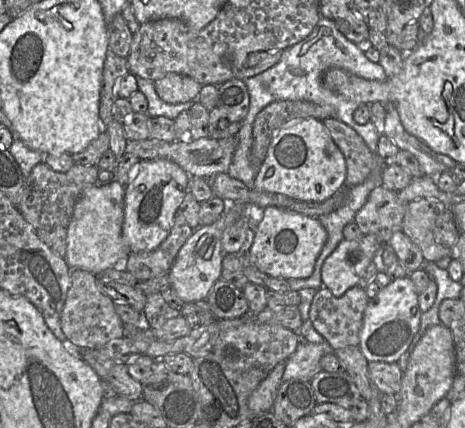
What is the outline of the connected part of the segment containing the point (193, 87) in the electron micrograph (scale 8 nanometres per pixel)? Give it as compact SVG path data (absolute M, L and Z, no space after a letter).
M168 73L154 81L154 85L158 96L168 104L192 101L198 97L202 88L193 78L179 73Z

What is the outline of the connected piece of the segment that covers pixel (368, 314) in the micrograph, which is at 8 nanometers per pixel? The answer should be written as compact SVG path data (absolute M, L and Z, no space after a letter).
M409 276L391 280L373 298L369 299L359 332L359 347L368 361L394 363L408 349L419 329L422 311L419 294Z

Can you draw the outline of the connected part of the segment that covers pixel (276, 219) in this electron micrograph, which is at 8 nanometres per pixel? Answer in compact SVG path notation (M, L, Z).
M275 206L264 209L250 248L251 262L263 273L275 278L304 279L314 271L315 263L326 241L327 231L318 217L288 212Z

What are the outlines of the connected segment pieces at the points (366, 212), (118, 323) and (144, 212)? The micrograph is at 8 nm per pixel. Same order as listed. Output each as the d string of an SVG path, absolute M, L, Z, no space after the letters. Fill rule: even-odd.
M379 185L371 191L365 205L356 213L354 222L363 235L374 235L380 243L387 244L395 232L401 231L406 205L398 198L397 192Z
M72 269L70 288L60 314L62 331L78 348L102 347L125 336L125 326L115 311L115 302L97 286L96 276L86 270Z
M140 160L135 179L125 187L122 235L130 252L149 252L167 238L177 209L187 192L188 173L178 164L166 160Z

